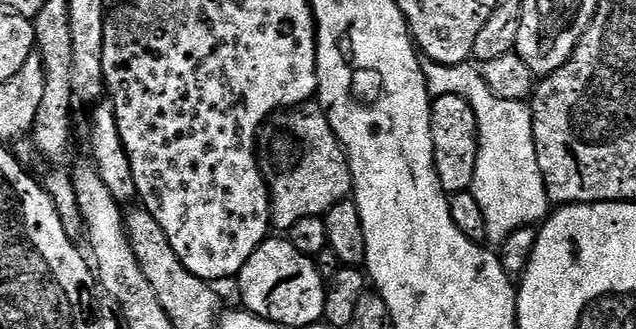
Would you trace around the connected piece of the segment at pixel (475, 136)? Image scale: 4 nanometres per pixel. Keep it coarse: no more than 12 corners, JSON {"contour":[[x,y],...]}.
{"contour":[[461,96],[430,103],[435,176],[470,191],[479,125]]}

